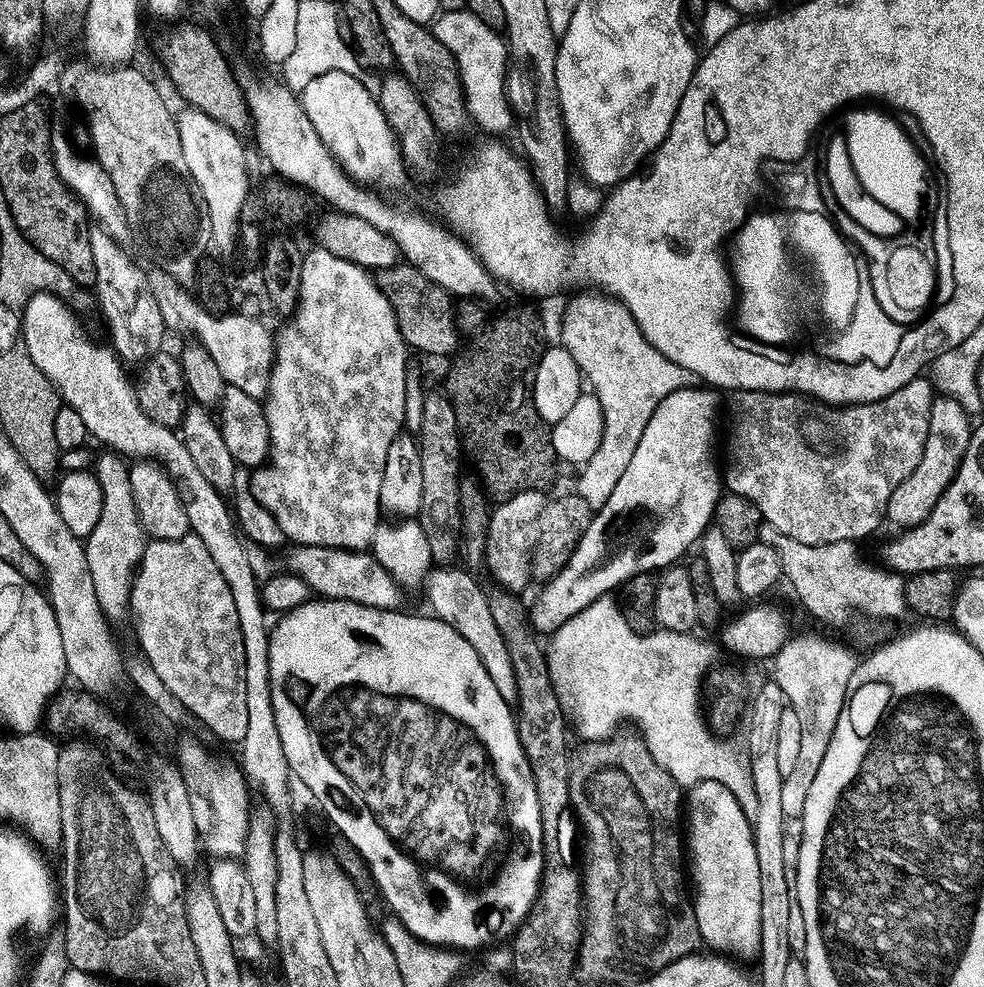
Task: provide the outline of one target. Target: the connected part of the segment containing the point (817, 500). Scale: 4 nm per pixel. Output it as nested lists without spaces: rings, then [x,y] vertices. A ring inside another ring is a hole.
[[[917,378],[917,379],[914,379],[914,380],[911,380],[911,381],[910,381],[910,382],[906,382],[906,386],[902,386],[902,387],[901,387],[901,388],[899,388],[899,389],[898,389],[898,390],[894,390],[894,394],[890,394],[890,395],[889,395],[889,396],[887,396],[887,397],[886,397],[886,398],[882,398],[882,399],[881,399],[881,400],[875,400],[875,401],[874,401],[874,402],[866,402],[866,403],[865,403],[865,404],[849,404],[849,405],[847,405],[847,406],[829,406],[829,405],[827,405],[827,404],[825,404],[825,403],[823,403],[823,402],[817,402],[817,401],[816,401],[816,400],[815,400],[815,399],[812,399],[812,398],[809,398],[809,397],[807,397],[807,396],[805,396],[805,395],[803,395],[803,394],[797,394],[797,393],[795,393],[795,392],[759,392],[759,391],[758,391],[758,390],[736,390],[736,391],[733,391],[733,392],[732,392],[732,393],[731,393],[731,396],[732,396],[732,401],[730,401],[730,402],[729,402],[729,404],[728,404],[728,401],[727,401],[727,404],[726,404],[726,410],[727,410],[727,406],[728,406],[728,416],[729,416],[729,420],[728,420],[728,465],[726,465],[726,466],[724,466],[724,465],[723,465],[723,468],[722,468],[722,480],[723,480],[723,483],[724,483],[724,484],[725,484],[725,485],[726,485],[726,488],[727,488],[727,491],[729,491],[729,492],[733,492],[733,493],[734,493],[734,494],[738,494],[738,495],[739,495],[739,496],[745,496],[745,497],[746,497],[746,498],[750,498],[750,499],[751,499],[751,500],[752,500],[752,501],[753,501],[753,502],[754,502],[754,506],[758,506],[758,510],[759,510],[759,511],[760,511],[760,519],[761,519],[761,521],[764,521],[764,522],[766,522],[766,523],[769,523],[769,524],[771,524],[771,525],[773,525],[773,526],[774,526],[774,527],[775,527],[775,529],[776,529],[776,530],[778,530],[778,531],[780,531],[780,532],[781,532],[781,533],[782,533],[782,534],[784,534],[784,535],[786,535],[786,536],[788,536],[788,537],[789,537],[789,539],[791,539],[791,540],[792,540],[792,541],[793,541],[793,542],[795,542],[795,543],[797,543],[797,544],[824,544],[824,543],[832,543],[832,542],[842,542],[842,541],[843,541],[843,540],[851,540],[851,541],[855,541],[855,542],[860,542],[860,541],[862,541],[862,540],[861,540],[861,539],[862,539],[862,538],[863,538],[863,536],[868,536],[868,535],[870,535],[870,534],[871,534],[871,532],[872,532],[872,531],[874,531],[874,530],[875,530],[875,528],[876,528],[876,527],[878,527],[878,526],[879,526],[879,524],[880,524],[880,523],[882,523],[882,522],[883,522],[883,523],[885,523],[885,520],[886,520],[886,513],[887,513],[887,511],[888,511],[888,503],[889,503],[889,502],[890,502],[890,494],[894,494],[894,486],[898,486],[898,482],[902,482],[902,478],[910,478],[910,473],[911,473],[911,472],[913,472],[913,471],[914,471],[914,466],[918,466],[918,462],[922,462],[922,450],[923,450],[923,449],[924,449],[924,447],[925,447],[925,446],[926,446],[926,434],[927,434],[927,433],[928,433],[928,431],[929,431],[929,430],[930,430],[930,410],[931,410],[931,409],[932,409],[932,401],[933,401],[933,399],[934,399],[934,385],[933,385],[933,381],[932,381],[932,380],[931,380],[931,379],[928,379],[928,378]]]

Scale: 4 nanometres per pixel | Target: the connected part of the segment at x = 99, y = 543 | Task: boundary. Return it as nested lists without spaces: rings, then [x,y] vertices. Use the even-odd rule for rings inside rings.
[[[114,452],[105,453],[102,456],[100,454],[94,463],[94,473],[103,496],[100,518],[94,530],[85,537],[84,548],[100,611],[109,621],[115,622],[129,615],[132,577],[144,553],[146,533],[134,500],[129,481],[130,471],[125,459]]]

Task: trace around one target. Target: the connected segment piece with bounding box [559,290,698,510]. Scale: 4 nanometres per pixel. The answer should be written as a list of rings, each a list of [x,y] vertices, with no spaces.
[[[600,290],[585,292],[588,292],[585,296],[573,298],[568,317],[560,324],[559,339],[573,355],[587,383],[592,383],[591,391],[601,402],[604,415],[598,450],[579,469],[578,494],[597,510],[613,493],[618,478],[625,473],[658,404],[672,391],[695,385],[698,378],[663,356],[646,340],[638,322],[622,301]]]

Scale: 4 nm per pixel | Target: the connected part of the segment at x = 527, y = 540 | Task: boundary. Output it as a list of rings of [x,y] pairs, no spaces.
[[[526,490],[514,494],[508,500],[499,501],[488,517],[488,535],[484,537],[484,564],[497,580],[501,589],[513,594],[523,593],[528,580],[533,579],[532,550],[536,538],[536,523],[546,503],[545,493],[540,490]]]

